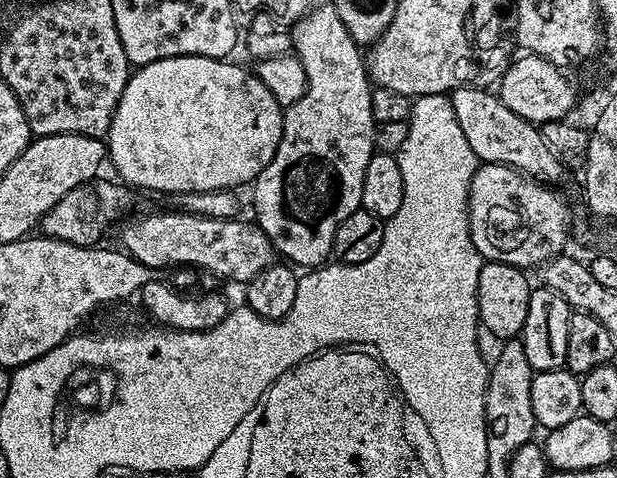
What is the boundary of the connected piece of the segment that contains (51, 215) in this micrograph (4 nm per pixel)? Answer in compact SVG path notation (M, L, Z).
M97 178L70 190L70 194L64 195L61 200L54 202L54 206L50 206L50 210L46 210L38 225L39 231L45 236L70 242L74 246L91 248L99 245L103 241L100 239L107 234L108 227L115 220L123 221L123 216L132 208L133 193L123 183L115 183Z

